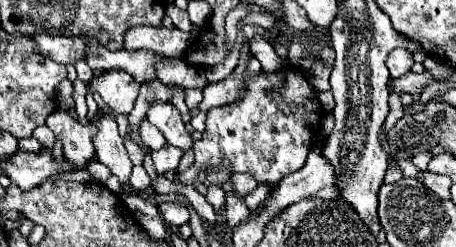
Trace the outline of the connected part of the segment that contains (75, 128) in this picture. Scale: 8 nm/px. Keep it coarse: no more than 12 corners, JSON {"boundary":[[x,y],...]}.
{"boundary":[[62,110],[46,126],[62,138],[64,156],[84,168],[96,130]]}

